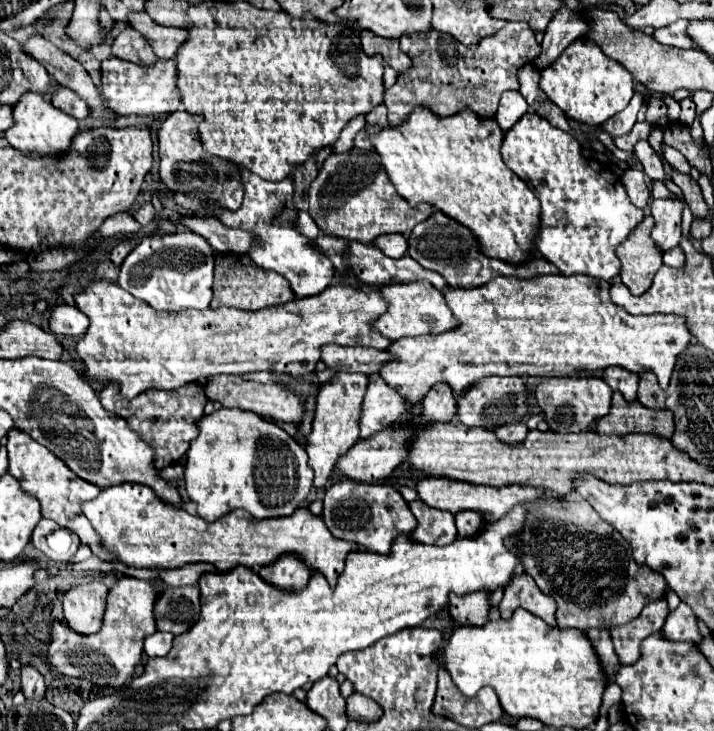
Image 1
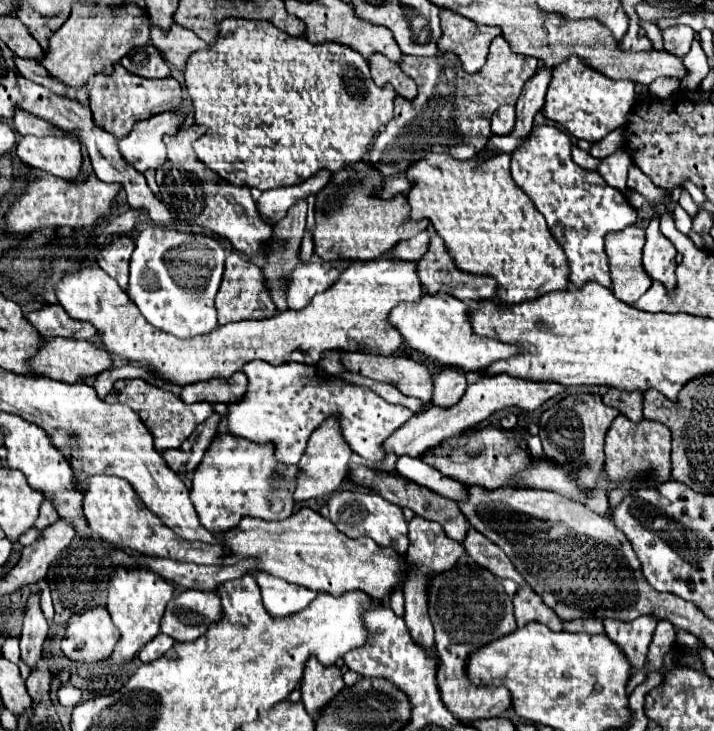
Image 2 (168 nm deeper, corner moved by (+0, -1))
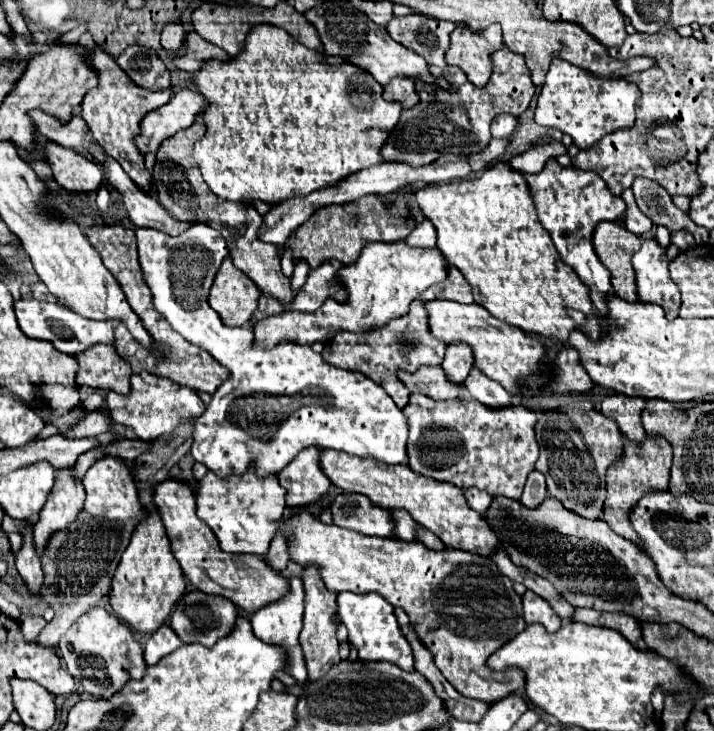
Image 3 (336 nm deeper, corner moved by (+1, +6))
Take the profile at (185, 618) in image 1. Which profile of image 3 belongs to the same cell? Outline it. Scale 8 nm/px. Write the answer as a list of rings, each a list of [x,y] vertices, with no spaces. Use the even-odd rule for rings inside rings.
[[[203,594],[203,600],[181,600],[169,618],[169,626],[185,644],[197,642],[211,648],[235,628],[235,618],[237,608],[231,600],[221,598],[217,604],[213,596]]]

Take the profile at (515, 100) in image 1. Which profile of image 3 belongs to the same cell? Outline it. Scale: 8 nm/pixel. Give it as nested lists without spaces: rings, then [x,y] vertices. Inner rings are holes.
[[[501,114],[499,118],[493,120],[491,134],[495,138],[507,138],[507,136],[511,136],[515,132],[515,128],[517,128],[517,118],[513,118],[511,114]]]

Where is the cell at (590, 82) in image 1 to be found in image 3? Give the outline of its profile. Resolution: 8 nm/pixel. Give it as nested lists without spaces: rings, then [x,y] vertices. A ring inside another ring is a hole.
[[[555,58],[537,98],[535,122],[545,128],[555,128],[563,134],[569,134],[579,150],[589,150],[603,136],[623,128],[631,128],[631,124],[635,122],[635,108],[639,106],[639,96],[639,88],[625,82],[623,78],[597,78],[581,70],[579,66]]]

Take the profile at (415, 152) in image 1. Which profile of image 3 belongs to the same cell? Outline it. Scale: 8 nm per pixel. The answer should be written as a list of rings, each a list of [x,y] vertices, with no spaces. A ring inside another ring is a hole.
[[[499,162],[493,168],[485,170],[479,180],[445,184],[445,186],[425,186],[417,192],[417,202],[427,220],[433,222],[437,230],[437,248],[443,252],[449,264],[457,266],[457,270],[465,276],[473,290],[473,298],[477,304],[487,308],[491,316],[505,320],[527,334],[537,334],[543,338],[551,338],[557,344],[567,346],[567,338],[573,328],[583,328],[587,336],[599,340],[599,320],[595,320],[595,308],[591,304],[587,284],[575,276],[575,272],[563,264],[559,252],[549,236],[549,232],[539,224],[535,204],[531,200],[527,182],[519,172],[513,172],[507,162]],[[567,308],[579,310],[587,316],[587,322],[575,324]]]

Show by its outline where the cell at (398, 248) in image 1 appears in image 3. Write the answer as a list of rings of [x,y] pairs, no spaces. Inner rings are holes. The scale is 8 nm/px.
[[[423,220],[421,224],[417,224],[417,228],[407,236],[407,244],[411,244],[411,246],[435,248],[435,242],[437,242],[435,226],[429,220]]]

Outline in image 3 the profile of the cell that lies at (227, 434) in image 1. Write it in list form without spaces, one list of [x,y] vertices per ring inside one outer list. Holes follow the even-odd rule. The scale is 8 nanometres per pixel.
[[[253,472],[245,476],[233,476],[219,480],[215,474],[207,474],[197,486],[197,516],[213,530],[219,540],[219,548],[231,554],[257,554],[265,556],[273,536],[279,530],[279,520],[285,510],[285,488],[277,476],[257,478]]]

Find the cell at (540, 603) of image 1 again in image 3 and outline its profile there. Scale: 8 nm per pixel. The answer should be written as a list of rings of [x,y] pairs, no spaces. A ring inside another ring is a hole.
[[[531,590],[523,596],[523,616],[527,624],[541,624],[547,632],[557,632],[561,628],[561,618],[553,612],[549,602]]]

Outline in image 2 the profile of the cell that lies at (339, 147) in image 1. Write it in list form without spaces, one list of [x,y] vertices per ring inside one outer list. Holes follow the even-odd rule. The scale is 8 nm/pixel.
[[[324,169],[320,173],[316,173],[312,179],[306,179],[300,185],[292,185],[292,187],[282,187],[282,189],[268,189],[264,191],[258,201],[256,207],[262,215],[264,221],[268,221],[270,225],[278,223],[290,205],[294,205],[294,201],[308,197],[310,193],[318,193],[330,179],[330,173]]]

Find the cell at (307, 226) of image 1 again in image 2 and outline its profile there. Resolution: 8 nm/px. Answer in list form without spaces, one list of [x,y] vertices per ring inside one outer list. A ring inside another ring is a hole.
[[[304,229],[304,237],[302,237],[302,245],[300,245],[300,255],[302,255],[302,261],[310,261],[312,253],[314,253],[312,231],[310,231],[310,229]]]

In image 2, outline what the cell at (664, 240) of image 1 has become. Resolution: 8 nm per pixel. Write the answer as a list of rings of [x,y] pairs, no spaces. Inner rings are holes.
[[[656,213],[650,219],[650,225],[646,229],[646,245],[644,245],[642,263],[652,279],[658,279],[668,289],[672,289],[676,285],[674,269],[676,269],[676,253],[678,251],[672,245],[672,241],[666,235],[662,235],[658,219],[660,219],[660,215]]]

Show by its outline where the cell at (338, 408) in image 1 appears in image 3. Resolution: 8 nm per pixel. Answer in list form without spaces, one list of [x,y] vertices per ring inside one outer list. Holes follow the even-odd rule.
[[[305,448],[277,474],[279,484],[287,490],[289,508],[305,508],[327,494],[331,482],[319,466],[319,454],[319,448]]]

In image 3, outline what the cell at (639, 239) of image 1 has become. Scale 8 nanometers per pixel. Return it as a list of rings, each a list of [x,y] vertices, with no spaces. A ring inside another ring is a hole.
[[[603,222],[599,228],[595,228],[593,248],[599,260],[603,260],[603,266],[607,266],[611,272],[613,292],[621,300],[635,302],[637,292],[631,256],[641,248],[641,238],[615,222]]]

